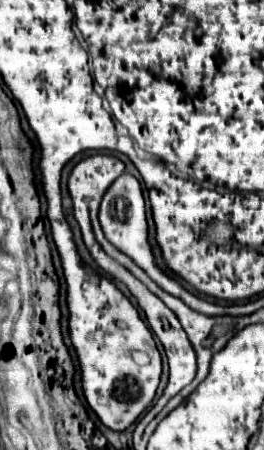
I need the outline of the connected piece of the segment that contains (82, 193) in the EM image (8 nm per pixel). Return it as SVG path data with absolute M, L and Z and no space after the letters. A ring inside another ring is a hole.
M96 154L96 156L84 158L82 162L78 162L68 179L68 191L73 202L73 210L74 202L86 202L86 210L90 210L90 214L94 212L94 216L98 216L102 194L110 188L110 184L122 172L124 172L124 162L118 160L116 156L110 156L110 154Z

